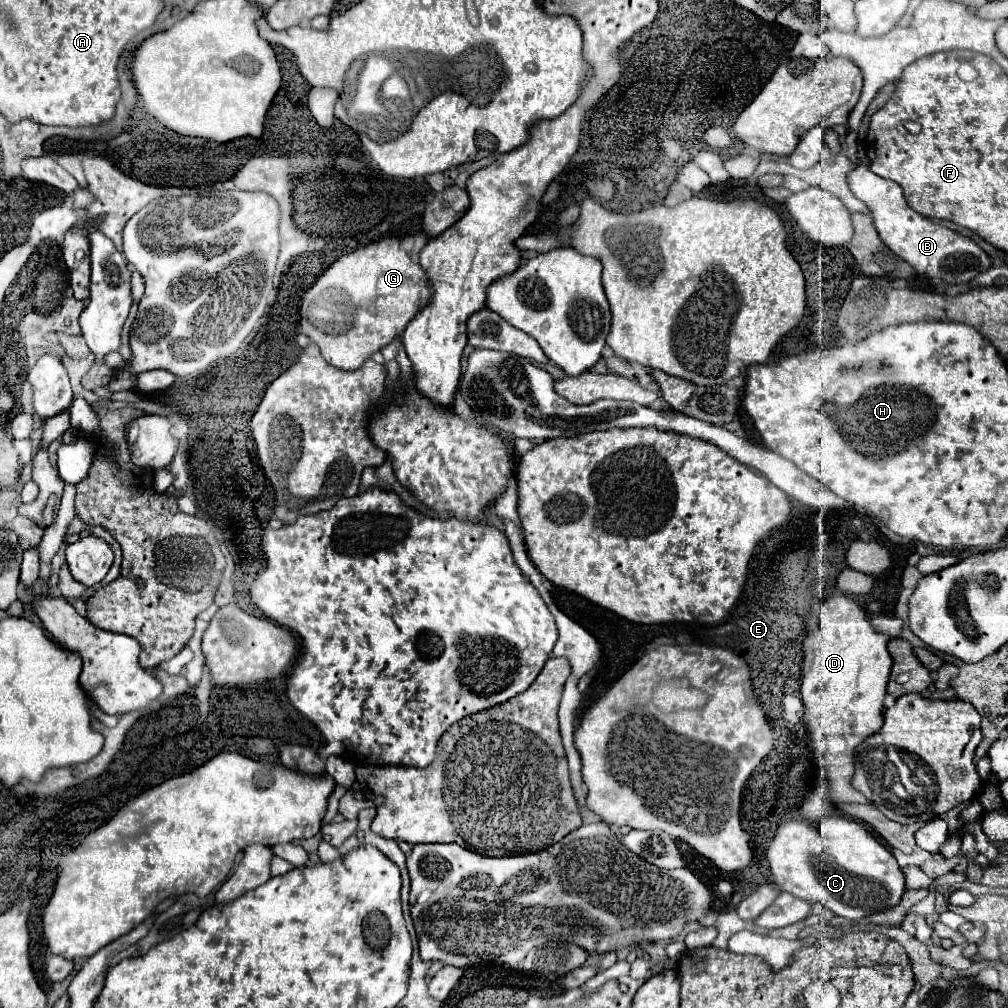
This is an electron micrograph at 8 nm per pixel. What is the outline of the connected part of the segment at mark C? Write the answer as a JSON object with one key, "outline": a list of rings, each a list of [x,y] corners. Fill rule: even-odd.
{"outline":[[[826,816],[820,824],[808,820],[784,822],[766,850],[766,860],[780,890],[818,902],[848,920],[892,908],[904,892],[904,874],[892,852],[846,816]]]}

